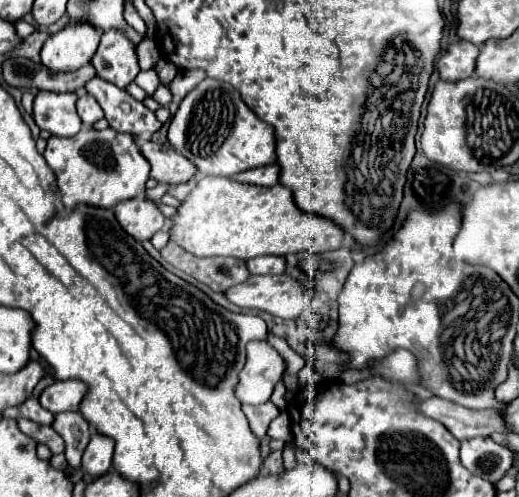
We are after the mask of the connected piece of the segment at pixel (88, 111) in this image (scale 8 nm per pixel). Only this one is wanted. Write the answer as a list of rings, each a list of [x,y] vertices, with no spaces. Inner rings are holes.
[[[91,95],[79,97],[79,101],[77,101],[77,113],[79,113],[81,121],[83,121],[85,125],[89,125],[89,127],[91,127],[95,121],[103,119],[103,109],[99,107],[99,103],[97,103]]]

